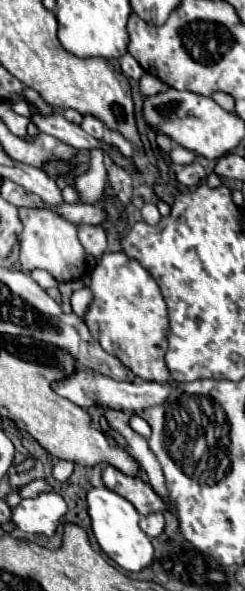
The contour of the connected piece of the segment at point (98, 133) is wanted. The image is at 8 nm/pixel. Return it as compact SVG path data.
M86 115L80 127L84 127L84 131L86 131L88 135L94 135L96 139L102 139L104 125L102 125L102 121L100 121L100 119L96 119L96 117L92 117L92 115Z

